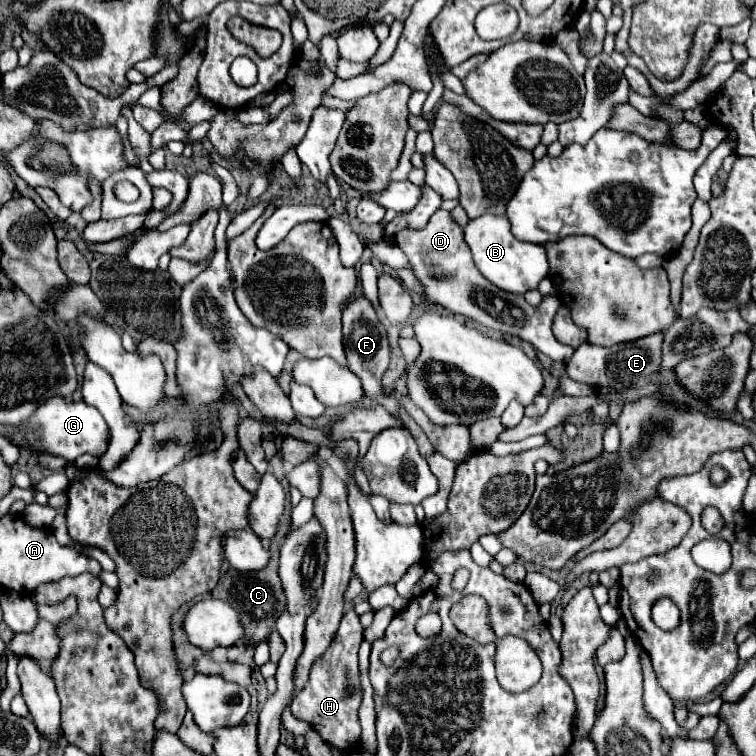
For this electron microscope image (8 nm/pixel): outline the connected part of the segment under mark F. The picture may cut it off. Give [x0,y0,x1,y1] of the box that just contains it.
[343,297,399,417]

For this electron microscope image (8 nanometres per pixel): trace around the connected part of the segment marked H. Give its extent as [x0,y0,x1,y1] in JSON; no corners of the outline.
[291,609,363,749]

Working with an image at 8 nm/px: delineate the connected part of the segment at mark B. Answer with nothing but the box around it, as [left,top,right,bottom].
[465,215,549,295]

